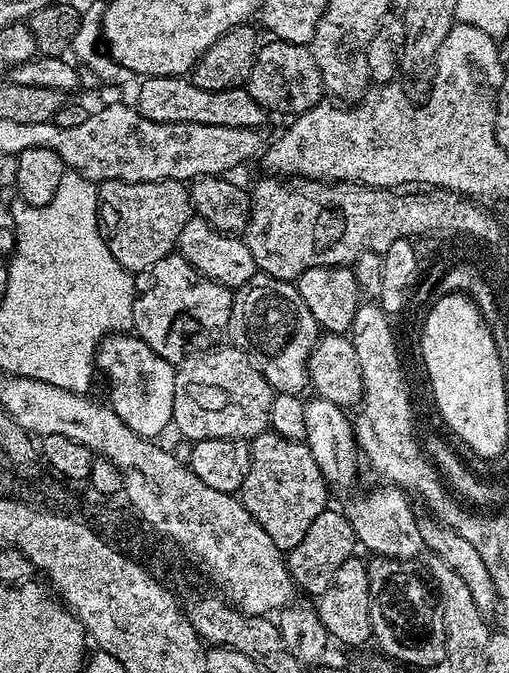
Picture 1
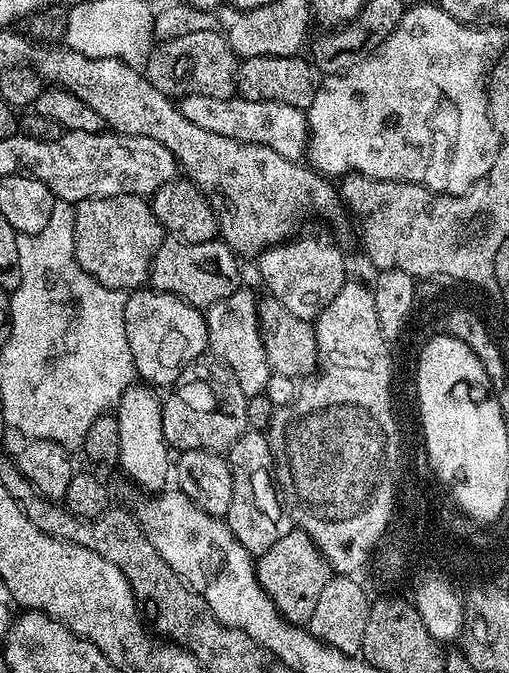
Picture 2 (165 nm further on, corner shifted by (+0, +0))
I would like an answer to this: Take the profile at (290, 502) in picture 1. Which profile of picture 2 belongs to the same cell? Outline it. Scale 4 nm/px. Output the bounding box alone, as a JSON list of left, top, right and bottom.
[226,430,282,557]

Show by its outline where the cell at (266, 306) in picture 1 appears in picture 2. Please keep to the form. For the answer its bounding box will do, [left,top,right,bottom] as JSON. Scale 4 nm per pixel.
[206,286,270,397]

